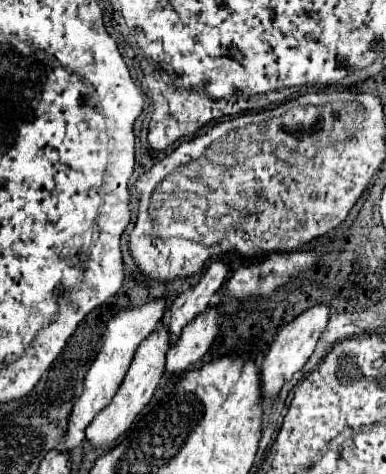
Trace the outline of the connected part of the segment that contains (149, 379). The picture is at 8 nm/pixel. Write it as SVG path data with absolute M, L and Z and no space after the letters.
M164 327L156 329L150 337L146 337L140 347L136 349L134 353L134 359L130 363L130 369L118 389L118 393L114 395L112 403L102 409L94 421L86 427L86 439L88 443L98 449L98 447L110 447L114 445L114 441L118 441L132 425L132 421L136 419L136 415L150 403L152 395L154 395L154 389L158 387L160 379L162 379L162 373L164 373L164 357L166 357L166 351L168 351L168 333Z

